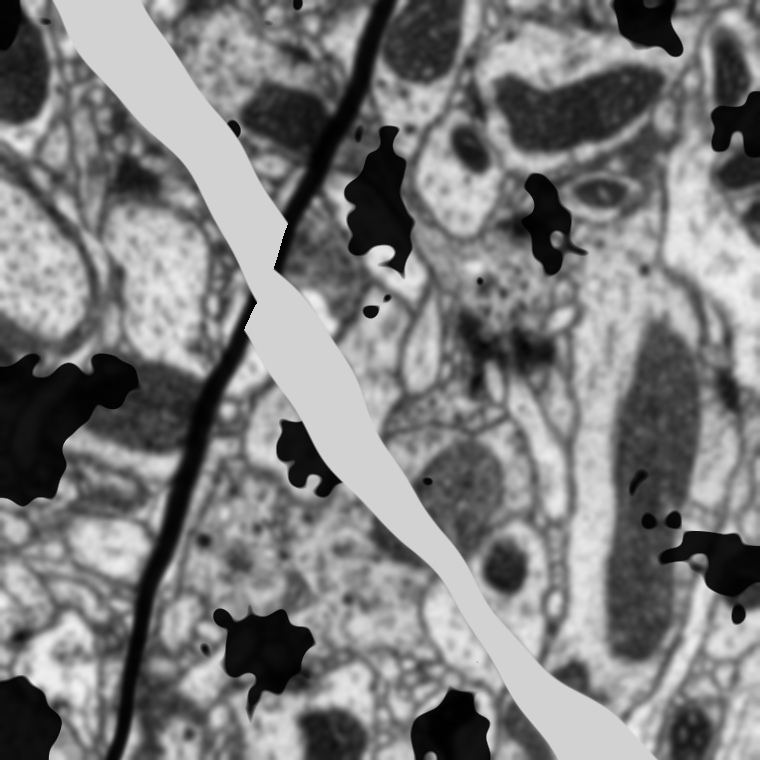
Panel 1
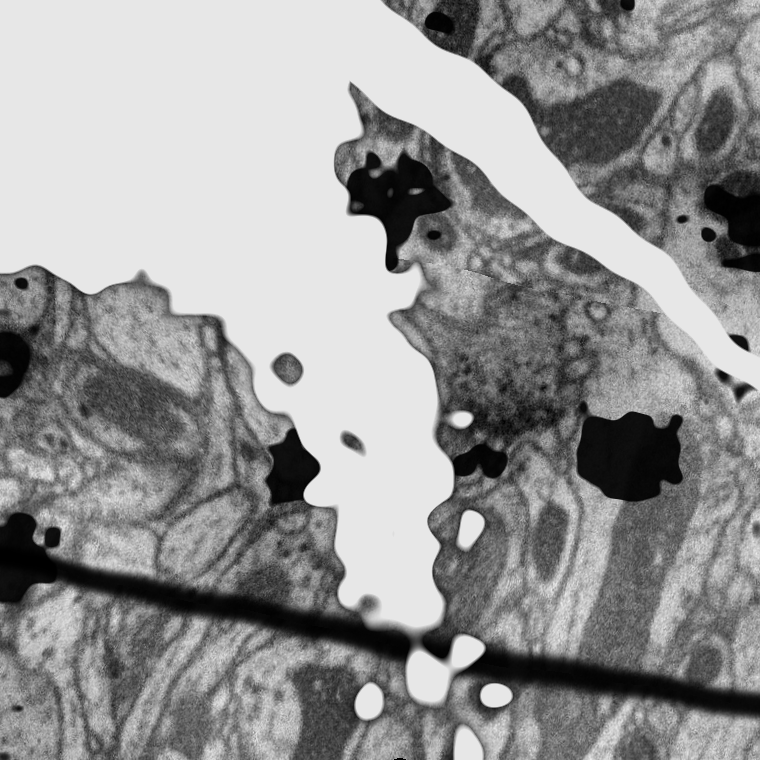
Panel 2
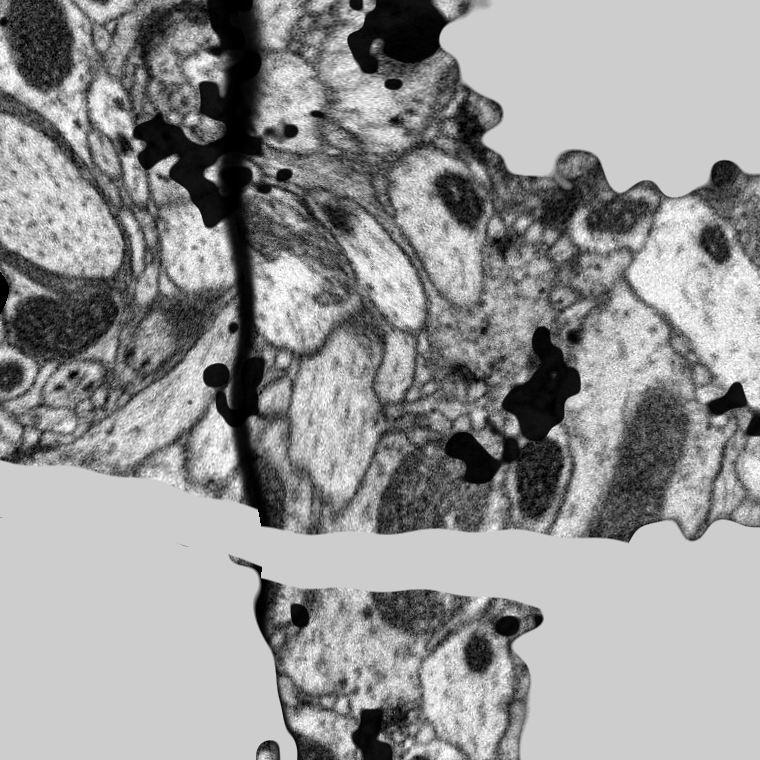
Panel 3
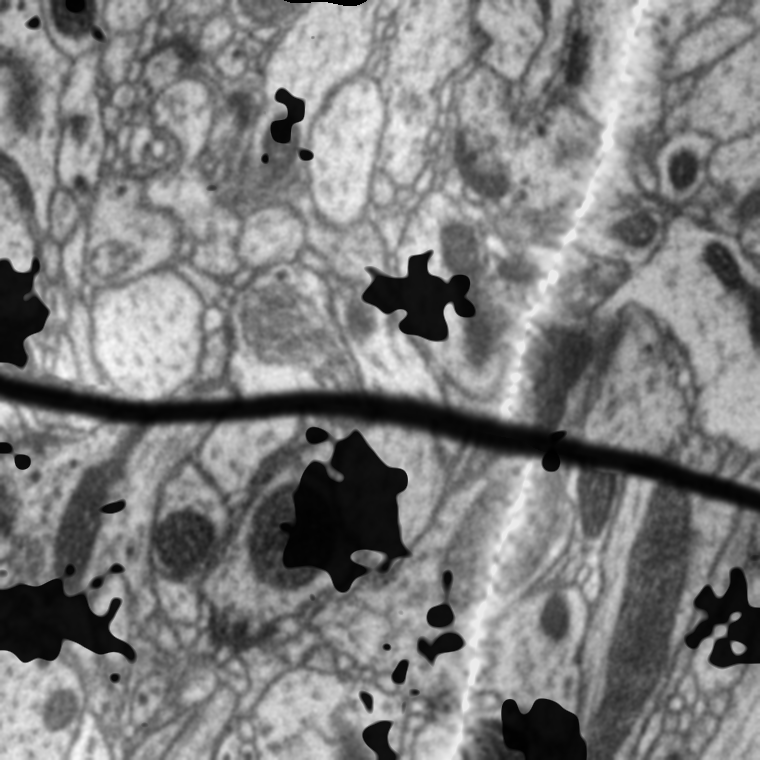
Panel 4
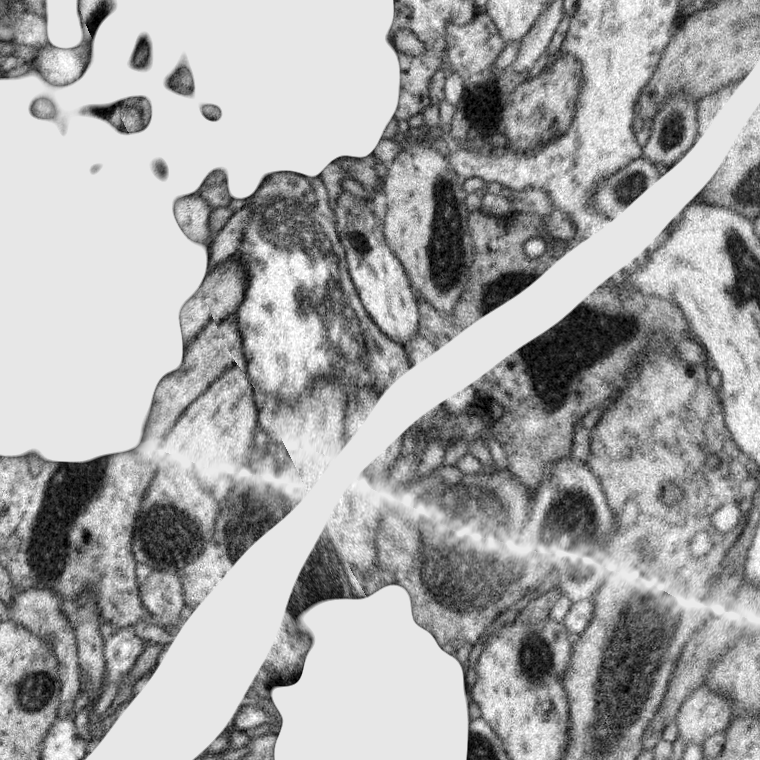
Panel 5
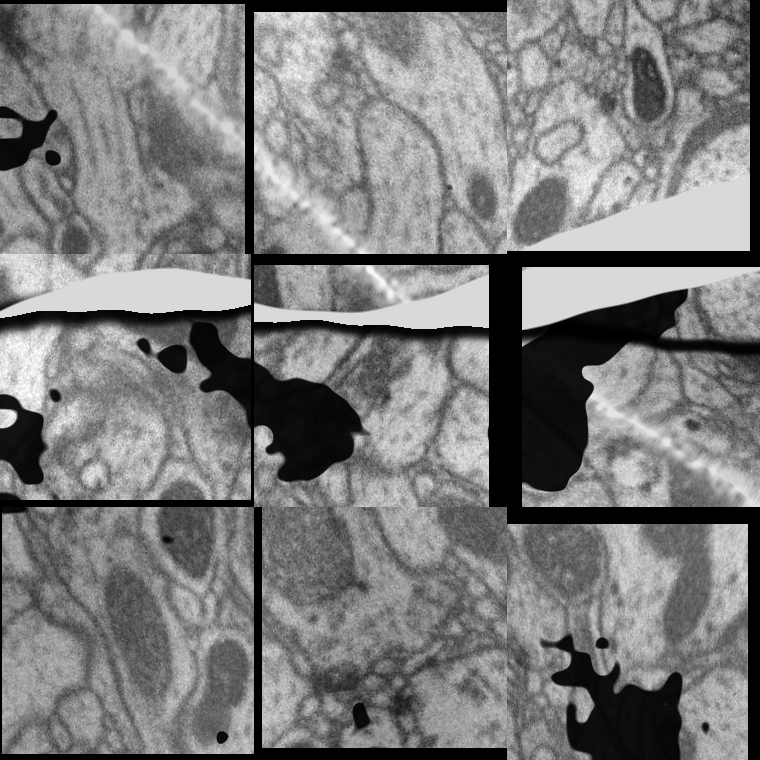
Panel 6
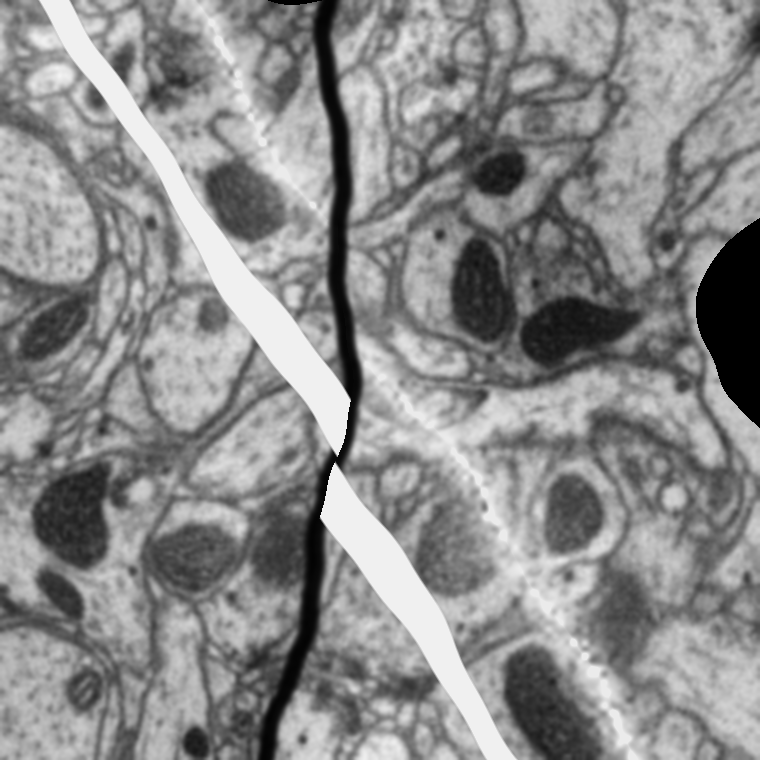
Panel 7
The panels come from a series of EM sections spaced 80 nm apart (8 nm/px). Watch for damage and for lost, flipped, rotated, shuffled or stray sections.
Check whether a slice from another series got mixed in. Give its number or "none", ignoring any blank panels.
none

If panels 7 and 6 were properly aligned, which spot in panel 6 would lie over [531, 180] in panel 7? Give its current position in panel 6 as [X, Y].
[203, 193]

